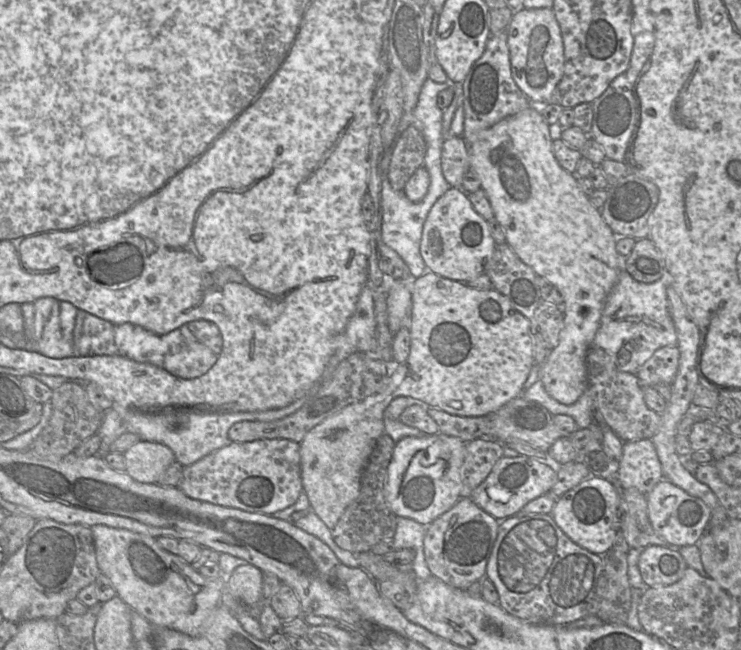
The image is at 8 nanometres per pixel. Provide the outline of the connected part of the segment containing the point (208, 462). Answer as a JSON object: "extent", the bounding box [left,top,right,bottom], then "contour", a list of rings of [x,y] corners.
{"extent":[177,438,303,515],"contour":[[[282,438],[230,442],[185,466],[177,487],[195,500],[272,515],[293,505],[303,492],[300,444]]]}

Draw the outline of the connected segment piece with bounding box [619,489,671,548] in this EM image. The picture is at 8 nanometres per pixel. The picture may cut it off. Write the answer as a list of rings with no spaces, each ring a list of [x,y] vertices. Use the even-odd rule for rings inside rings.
[[[620,489],[619,531],[630,548],[671,546],[653,530],[648,518],[646,494],[635,489]]]

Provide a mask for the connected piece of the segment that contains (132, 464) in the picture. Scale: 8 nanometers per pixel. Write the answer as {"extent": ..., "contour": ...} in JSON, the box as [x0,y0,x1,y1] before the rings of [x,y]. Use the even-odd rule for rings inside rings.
{"extent":[123,440,175,483],"contour":[[[140,440],[123,455],[125,472],[141,483],[157,483],[167,467],[175,461],[169,447],[154,441]]]}

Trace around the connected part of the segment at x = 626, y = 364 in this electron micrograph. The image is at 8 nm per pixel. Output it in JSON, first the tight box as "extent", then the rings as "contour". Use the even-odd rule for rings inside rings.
{"extent":[592,270,677,374],"contour":[[[622,270],[616,285],[607,296],[592,345],[611,352],[617,359],[620,371],[637,374],[657,349],[677,345],[676,329],[668,309],[668,282],[668,272],[666,277],[656,282],[643,283]],[[626,343],[633,345],[633,352],[624,348]]]}

